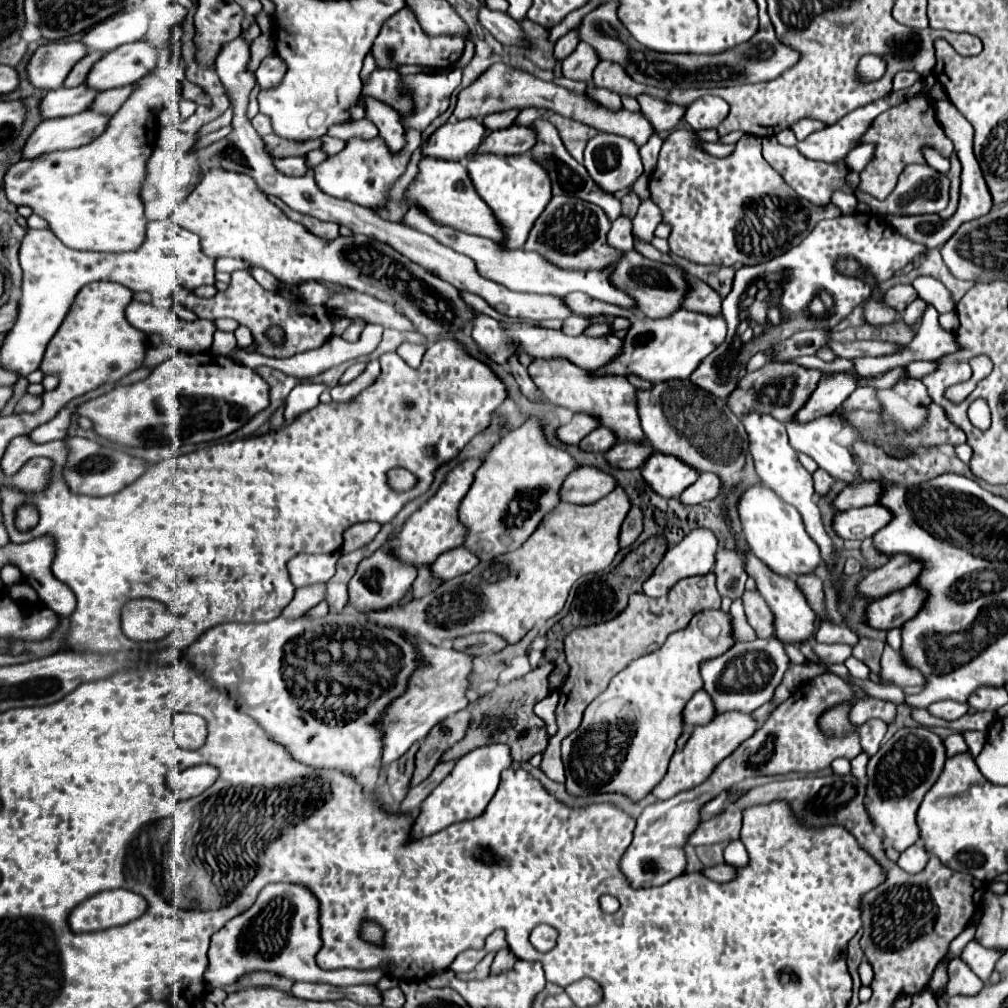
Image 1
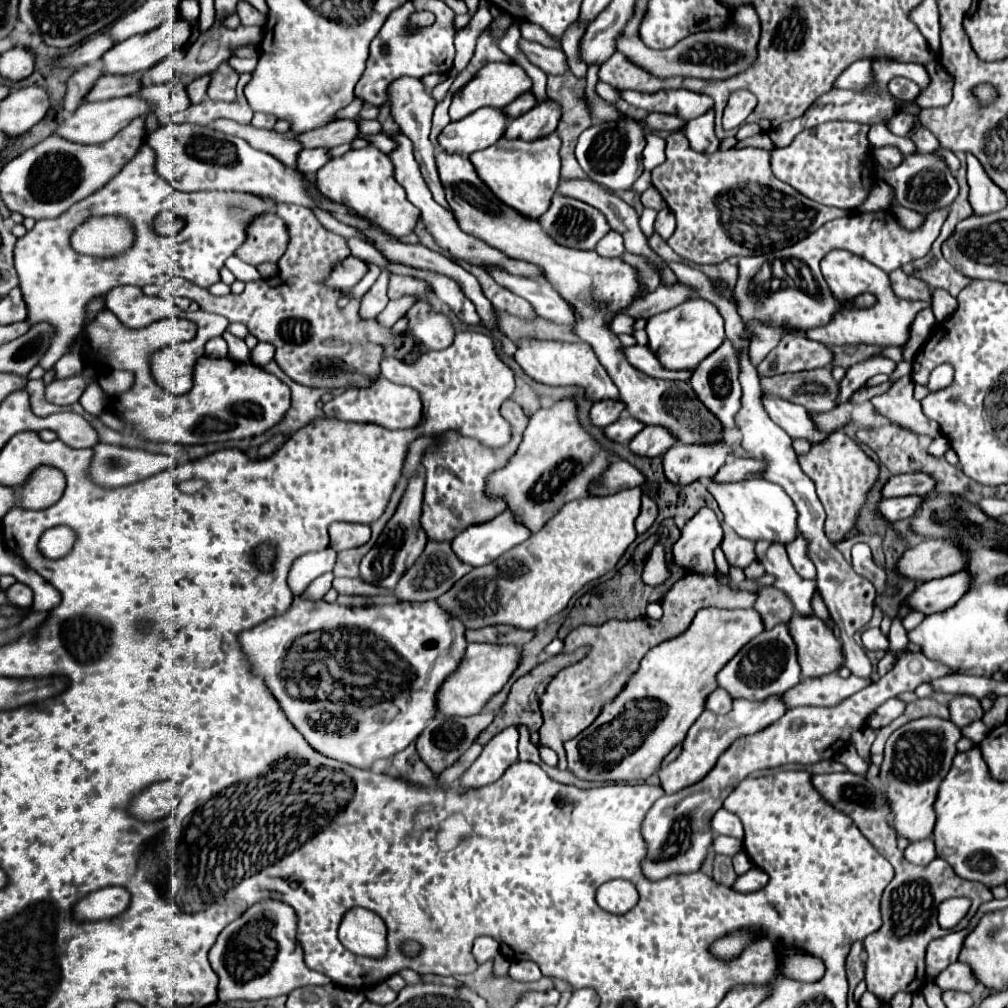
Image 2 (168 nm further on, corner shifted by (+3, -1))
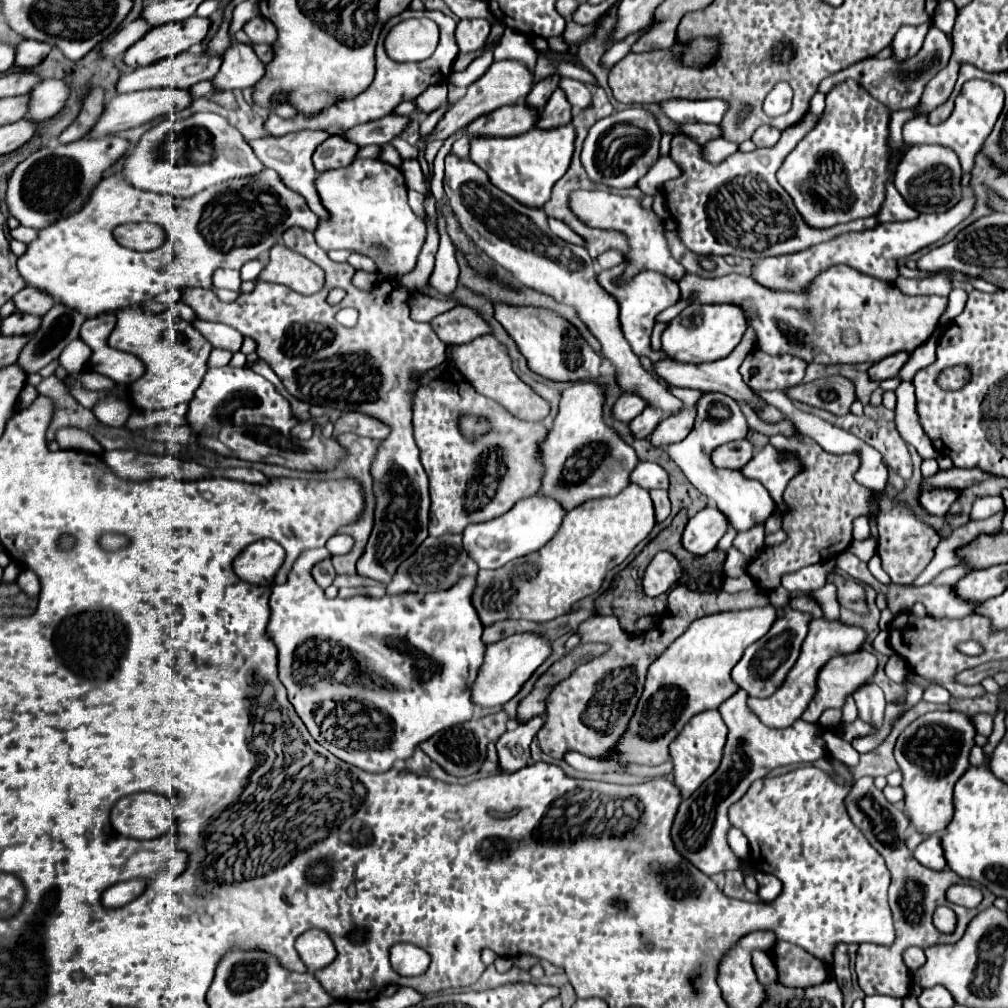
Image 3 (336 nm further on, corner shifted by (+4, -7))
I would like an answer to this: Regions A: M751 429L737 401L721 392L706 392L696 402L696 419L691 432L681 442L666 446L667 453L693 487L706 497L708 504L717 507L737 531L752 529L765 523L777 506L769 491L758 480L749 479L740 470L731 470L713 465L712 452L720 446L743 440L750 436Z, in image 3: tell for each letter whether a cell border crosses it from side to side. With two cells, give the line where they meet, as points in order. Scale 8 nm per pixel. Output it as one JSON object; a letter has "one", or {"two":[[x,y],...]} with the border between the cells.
{"A":"one"}

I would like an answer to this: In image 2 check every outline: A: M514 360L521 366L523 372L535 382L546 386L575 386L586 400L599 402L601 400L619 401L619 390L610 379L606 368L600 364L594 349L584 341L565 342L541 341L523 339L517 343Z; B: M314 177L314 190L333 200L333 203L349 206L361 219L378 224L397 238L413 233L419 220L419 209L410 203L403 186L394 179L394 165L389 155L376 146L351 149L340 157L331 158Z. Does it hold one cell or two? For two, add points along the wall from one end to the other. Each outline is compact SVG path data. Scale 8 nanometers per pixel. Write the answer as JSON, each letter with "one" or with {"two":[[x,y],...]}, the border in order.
{"A":"one","B":"one"}

